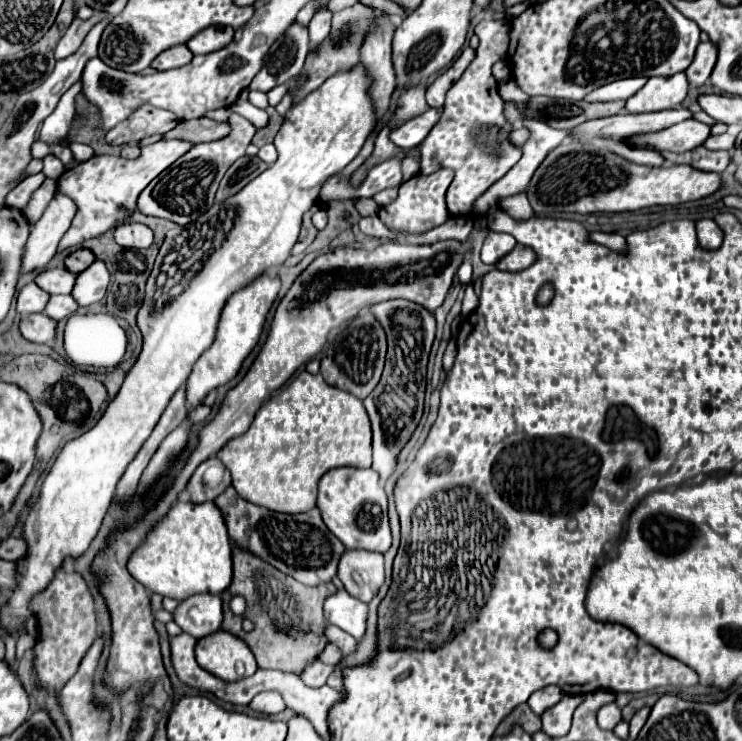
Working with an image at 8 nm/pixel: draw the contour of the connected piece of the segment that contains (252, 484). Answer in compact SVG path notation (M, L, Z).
M302 371L284 389L274 393L270 401L256 413L250 429L230 439L218 457L232 475L232 485L248 503L278 513L302 513L316 507L316 485L320 477L334 467L370 467L372 465L372 431L366 409L358 397L324 383L322 375Z

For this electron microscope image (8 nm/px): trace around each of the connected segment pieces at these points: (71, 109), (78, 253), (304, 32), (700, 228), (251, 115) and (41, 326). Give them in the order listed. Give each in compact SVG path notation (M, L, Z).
M76 81L60 99L58 107L54 109L54 113L44 121L42 129L40 129L40 139L46 143L58 143L58 139L66 137L70 131L70 121L76 115L76 107L74 107L74 99L76 95L82 91L82 81Z
M76 249L74 253L70 253L66 259L64 259L64 267L72 273L80 273L84 271L92 261L94 261L94 253L88 251L88 249Z
M294 21L284 35L280 35L262 61L262 69L250 83L252 91L270 91L276 85L288 83L298 77L304 67L304 59L310 53L308 27Z
M702 219L696 223L697 239L702 243L702 247L706 249L718 249L718 245L722 245L724 233L718 227L716 221L712 219Z
M238 99L234 105L232 105L232 111L236 111L236 113L240 113L240 115L244 115L256 129L262 129L262 127L266 127L268 125L268 113L264 111L264 109L258 109L258 107L254 107L252 103L248 103L248 101L242 101L242 99Z
M34 313L20 319L20 333L32 343L52 345L56 335L56 321L44 313Z

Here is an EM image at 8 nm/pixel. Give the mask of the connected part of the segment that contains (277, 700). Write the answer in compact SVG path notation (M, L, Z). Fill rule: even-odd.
M278 691L258 693L258 695L254 697L254 701L250 703L250 707L256 709L256 711L262 711L262 713L268 713L268 715L272 715L272 713L280 713L280 711L286 709L284 699L282 699L282 695L280 695Z

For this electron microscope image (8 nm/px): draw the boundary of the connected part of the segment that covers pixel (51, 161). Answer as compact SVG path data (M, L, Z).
M48 155L48 157L44 157L42 161L44 161L44 169L42 169L42 173L44 173L46 177L54 177L54 179L58 179L58 177L62 175L64 165L62 165L60 159L56 159L54 155Z

